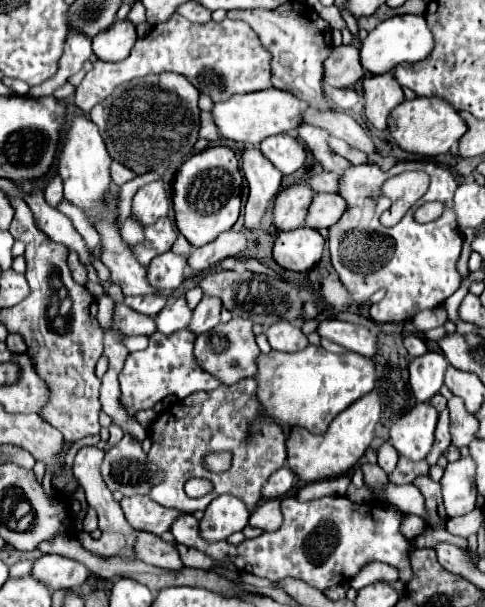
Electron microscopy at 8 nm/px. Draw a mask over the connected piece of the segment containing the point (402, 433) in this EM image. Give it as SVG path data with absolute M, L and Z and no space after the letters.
M419 403L391 427L391 445L399 455L421 461L433 447L437 411L429 403Z

